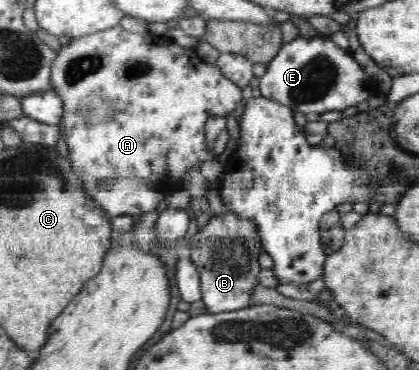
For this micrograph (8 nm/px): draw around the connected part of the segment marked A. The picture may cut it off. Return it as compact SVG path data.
M116 25L110 29L102 29L96 33L82 35L72 39L68 47L62 47L57 53L52 65L52 85L51 89L60 95L64 102L64 114L58 126L62 139L66 141L66 152L70 157L72 169L82 178L84 187L96 183L110 183L118 178L139 177L148 179L154 183L154 179L166 177L166 179L183 179L184 175L194 168L200 167L202 163L215 159L217 153L208 148L205 135L205 123L208 118L226 117L243 106L242 90L234 82L224 77L218 65L211 65L198 56L196 49L183 48L165 36L159 36L150 32L132 33L124 30L122 26Z

